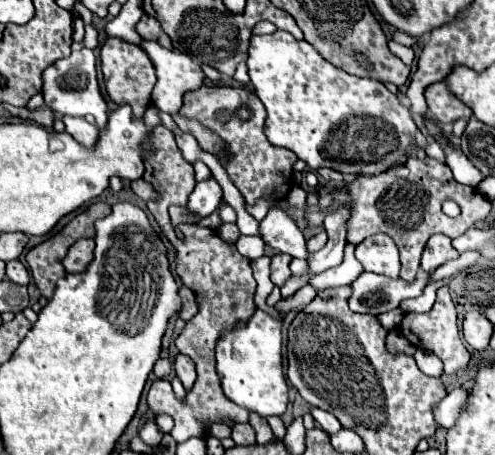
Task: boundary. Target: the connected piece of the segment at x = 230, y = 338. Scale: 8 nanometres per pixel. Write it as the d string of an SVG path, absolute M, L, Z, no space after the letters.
M255 311L245 323L237 323L233 329L225 329L217 341L217 373L221 375L221 387L227 399L259 413L261 417L283 415L287 407L287 381L285 381L282 357L282 319L273 319L265 311Z

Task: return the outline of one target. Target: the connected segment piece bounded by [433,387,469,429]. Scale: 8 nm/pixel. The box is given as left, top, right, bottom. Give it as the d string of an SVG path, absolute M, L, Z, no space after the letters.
M457 387L453 391L447 393L447 397L435 405L433 413L435 413L435 421L439 427L453 427L453 423L457 421L457 415L461 415L461 411L465 409L465 401L469 399L469 393L463 387Z

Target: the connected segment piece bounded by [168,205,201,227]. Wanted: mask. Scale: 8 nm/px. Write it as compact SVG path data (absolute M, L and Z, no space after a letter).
M171 205L168 209L171 222L175 227L177 227L178 224L181 223L197 223L197 221L200 221L200 217L191 217L189 215L189 211L185 209L185 207L177 206L177 205Z

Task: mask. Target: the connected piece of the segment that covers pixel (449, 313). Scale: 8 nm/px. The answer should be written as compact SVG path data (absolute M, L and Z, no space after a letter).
M441 287L437 291L437 299L435 299L435 305L431 307L431 311L427 311L427 313L405 313L405 317L399 325L399 333L405 339L409 339L415 347L437 355L445 365L445 375L455 375L457 371L461 371L469 365L471 355L469 355L469 351L465 349L465 345L461 343L461 337L459 337L457 311L455 311L455 305L449 297L449 287Z

